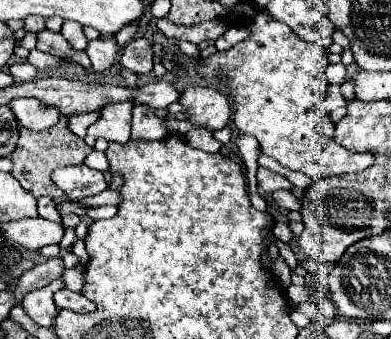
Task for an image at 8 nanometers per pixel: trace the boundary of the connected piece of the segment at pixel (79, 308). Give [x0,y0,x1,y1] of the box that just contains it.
[54,290,96,314]

